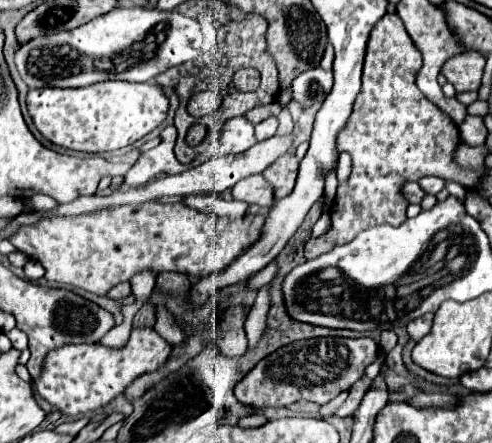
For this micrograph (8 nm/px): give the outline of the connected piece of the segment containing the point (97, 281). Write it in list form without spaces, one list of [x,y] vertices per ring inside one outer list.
[[[145,202],[101,210],[99,214],[37,222],[37,226],[21,228],[11,238],[11,244],[39,262],[49,282],[61,282],[97,296],[107,296],[113,286],[129,282],[131,276],[145,270],[181,272],[189,278],[219,272],[261,236],[265,220],[267,216],[251,212],[231,220],[203,214],[185,204]]]

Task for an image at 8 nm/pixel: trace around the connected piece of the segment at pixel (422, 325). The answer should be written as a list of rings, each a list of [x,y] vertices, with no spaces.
[[[429,312],[429,314],[423,314],[421,318],[415,318],[413,322],[407,324],[409,336],[417,342],[419,338],[423,338],[423,336],[431,330],[431,322],[433,322],[433,314],[431,314],[431,312]]]

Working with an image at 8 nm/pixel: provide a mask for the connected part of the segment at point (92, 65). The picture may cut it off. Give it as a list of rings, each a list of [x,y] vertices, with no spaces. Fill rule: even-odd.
[[[117,6],[111,12],[93,18],[91,22],[73,28],[63,30],[55,34],[45,34],[39,38],[33,38],[25,44],[21,44],[15,52],[15,62],[21,72],[21,78],[29,88],[45,88],[45,86],[57,86],[57,88],[81,88],[103,80],[127,80],[127,82],[151,82],[157,74],[179,66],[183,62],[195,60],[201,54],[203,44],[203,28],[197,20],[187,18],[179,14],[177,10],[165,12],[157,8],[141,8],[131,6],[123,8]]]

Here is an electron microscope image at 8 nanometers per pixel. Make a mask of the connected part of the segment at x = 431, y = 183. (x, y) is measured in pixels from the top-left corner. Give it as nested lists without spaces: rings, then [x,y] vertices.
[[[425,176],[425,178],[421,178],[421,188],[427,194],[437,194],[437,192],[441,192],[445,188],[445,180],[435,178],[435,176]]]

